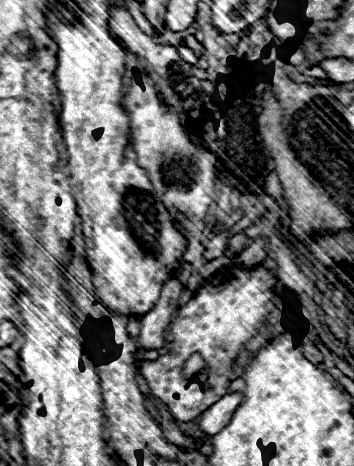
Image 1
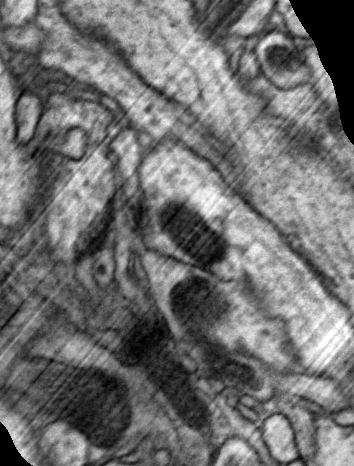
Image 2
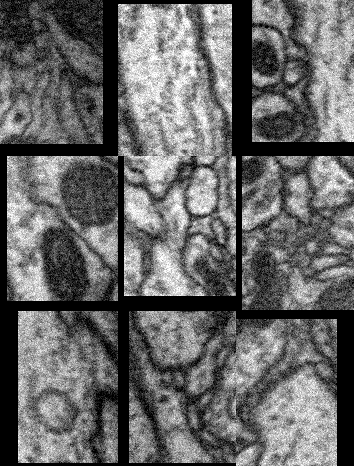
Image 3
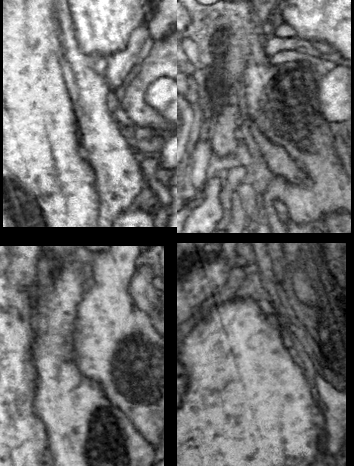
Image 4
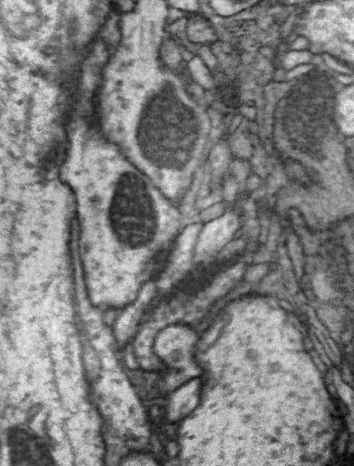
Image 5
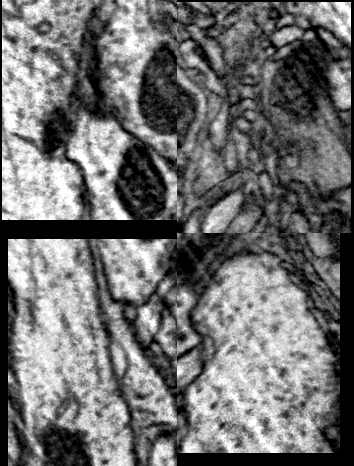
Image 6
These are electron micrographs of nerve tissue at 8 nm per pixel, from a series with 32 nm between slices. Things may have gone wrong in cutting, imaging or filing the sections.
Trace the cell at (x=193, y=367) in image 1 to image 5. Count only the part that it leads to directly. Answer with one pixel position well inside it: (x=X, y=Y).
(x=175, y=346)

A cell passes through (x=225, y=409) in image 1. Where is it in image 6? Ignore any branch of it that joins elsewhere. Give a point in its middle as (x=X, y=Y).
(x=181, y=372)

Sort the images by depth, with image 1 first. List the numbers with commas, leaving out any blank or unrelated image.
1, 2, 3, 4, 5, 6

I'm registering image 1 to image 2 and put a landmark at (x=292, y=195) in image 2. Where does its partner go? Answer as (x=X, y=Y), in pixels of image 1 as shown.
(x=39, y=204)

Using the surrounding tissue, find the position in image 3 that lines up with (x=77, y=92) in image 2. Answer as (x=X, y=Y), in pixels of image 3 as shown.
(x=217, y=448)

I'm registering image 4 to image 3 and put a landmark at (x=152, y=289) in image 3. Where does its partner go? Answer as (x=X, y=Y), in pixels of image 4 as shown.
(x=93, y=310)

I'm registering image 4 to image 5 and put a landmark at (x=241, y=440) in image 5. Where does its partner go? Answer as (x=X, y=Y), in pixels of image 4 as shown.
(x=223, y=440)

